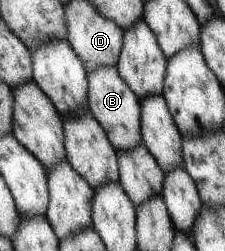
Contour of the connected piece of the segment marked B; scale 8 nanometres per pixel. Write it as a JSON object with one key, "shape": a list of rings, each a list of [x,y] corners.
{"shape":[[[101,67],[87,72],[89,80],[89,108],[97,121],[104,127],[109,141],[117,151],[129,151],[144,144],[141,122],[141,99],[134,94],[129,83],[120,75],[117,67]]]}

